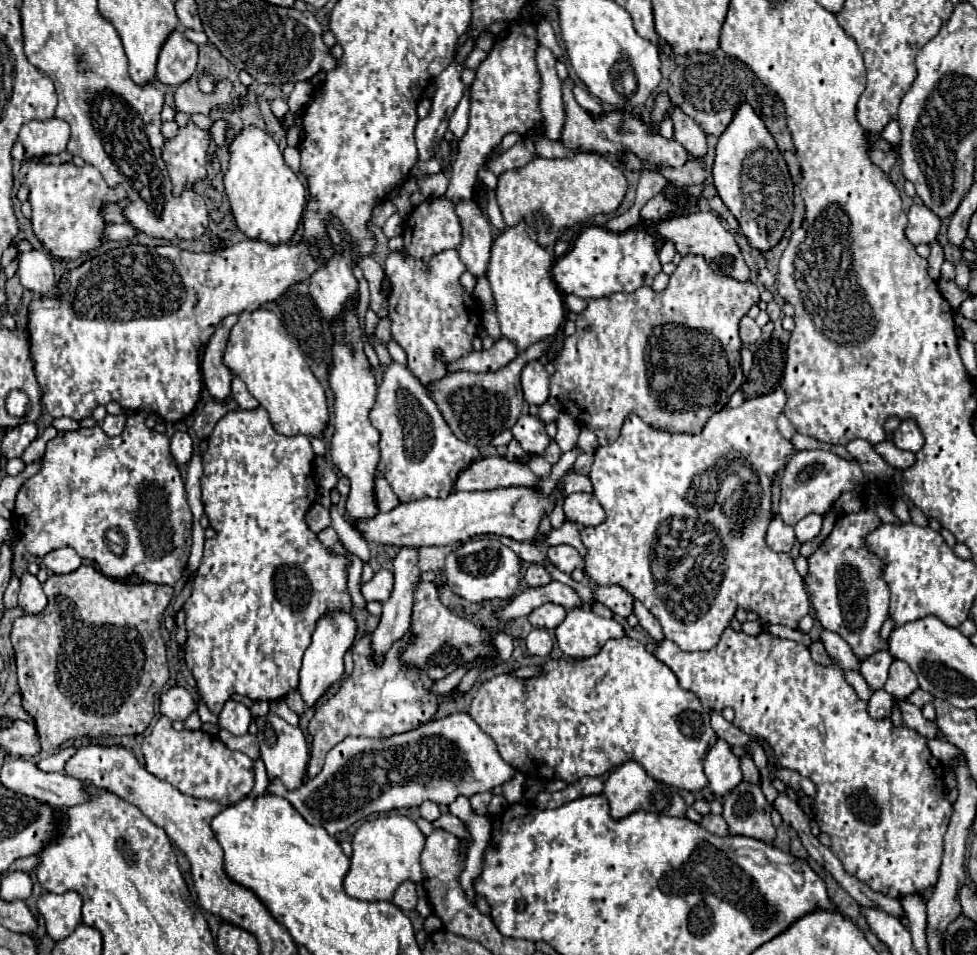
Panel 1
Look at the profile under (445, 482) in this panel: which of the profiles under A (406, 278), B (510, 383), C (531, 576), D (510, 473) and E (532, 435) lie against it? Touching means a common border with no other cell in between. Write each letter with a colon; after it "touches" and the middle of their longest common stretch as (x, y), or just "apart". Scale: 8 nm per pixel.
A: touches (415, 376)
B: touches (446, 421)
C: apart
D: touches (463, 470)
E: apart

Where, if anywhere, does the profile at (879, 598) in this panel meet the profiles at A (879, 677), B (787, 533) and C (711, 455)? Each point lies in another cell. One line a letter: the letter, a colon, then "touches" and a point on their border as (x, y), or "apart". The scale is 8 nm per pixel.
A: touches (873, 654)
B: apart
C: touches (807, 592)

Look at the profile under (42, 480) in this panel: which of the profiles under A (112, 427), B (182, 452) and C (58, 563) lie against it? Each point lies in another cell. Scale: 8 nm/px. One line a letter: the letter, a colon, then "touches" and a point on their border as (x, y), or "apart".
A: touches (114, 435)
B: touches (171, 454)
C: touches (63, 547)

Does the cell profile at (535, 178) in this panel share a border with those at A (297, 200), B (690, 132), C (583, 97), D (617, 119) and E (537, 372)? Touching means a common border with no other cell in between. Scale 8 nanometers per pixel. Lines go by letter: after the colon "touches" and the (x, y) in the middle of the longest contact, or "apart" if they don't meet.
A: apart
B: apart
C: apart
D: touches (603, 155)
E: apart

